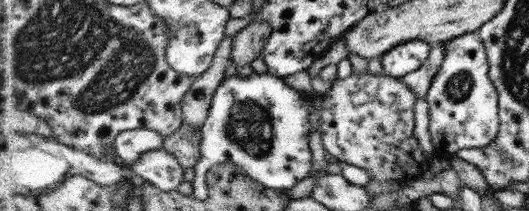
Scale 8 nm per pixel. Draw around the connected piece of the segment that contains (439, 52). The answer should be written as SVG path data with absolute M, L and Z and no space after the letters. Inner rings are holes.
M443 42L431 44L431 54L426 62L418 70L412 71L411 74L403 75L399 79L404 80L407 86L414 91L415 99L425 97L428 93L432 79L439 72L440 66L444 59Z

